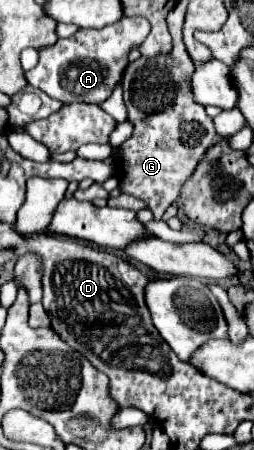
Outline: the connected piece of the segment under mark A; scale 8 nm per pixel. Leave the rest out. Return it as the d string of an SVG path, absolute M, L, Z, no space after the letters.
M141 16L121 18L119 22L105 26L101 30L79 30L71 38L59 38L57 44L43 48L39 54L39 64L25 72L27 82L33 86L47 84L49 88L39 88L51 98L69 104L69 102L95 102L101 104L105 98L111 96L115 82L121 80L123 70L127 68L129 60L127 54L131 48L139 46L149 32L149 22Z

